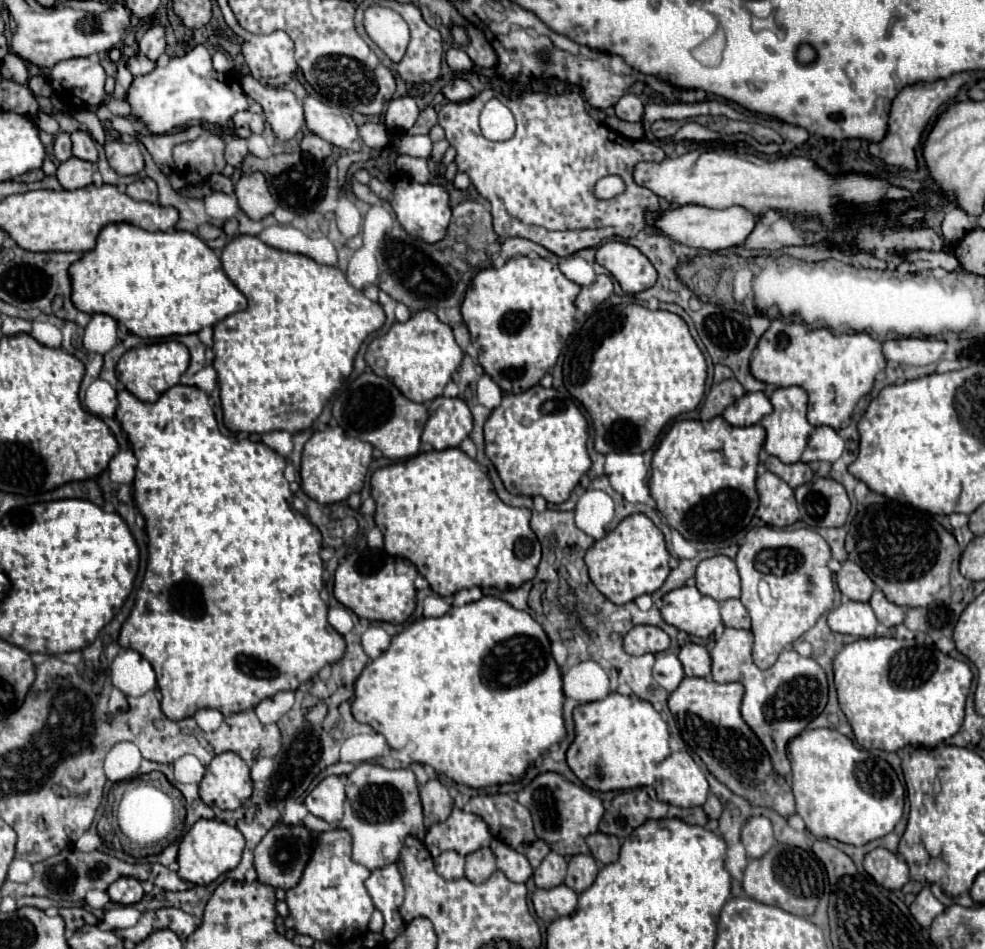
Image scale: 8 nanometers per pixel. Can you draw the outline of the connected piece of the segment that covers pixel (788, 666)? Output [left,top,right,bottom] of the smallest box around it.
[712,629,828,777]

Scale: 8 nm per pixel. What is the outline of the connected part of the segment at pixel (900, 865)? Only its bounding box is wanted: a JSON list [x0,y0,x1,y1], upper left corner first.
[864,847,908,891]

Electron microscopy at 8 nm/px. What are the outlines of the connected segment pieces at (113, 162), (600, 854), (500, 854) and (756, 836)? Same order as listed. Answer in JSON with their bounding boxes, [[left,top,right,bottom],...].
[[104,141,144,175],[586,833,620,865],[490,839,532,883],[742,817,774,859]]

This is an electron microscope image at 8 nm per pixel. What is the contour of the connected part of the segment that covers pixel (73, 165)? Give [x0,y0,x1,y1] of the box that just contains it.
[56,157,94,189]

